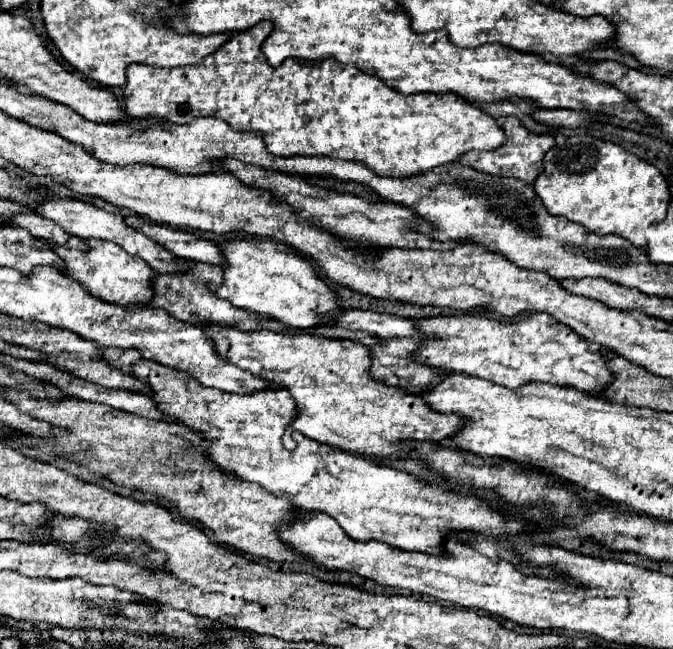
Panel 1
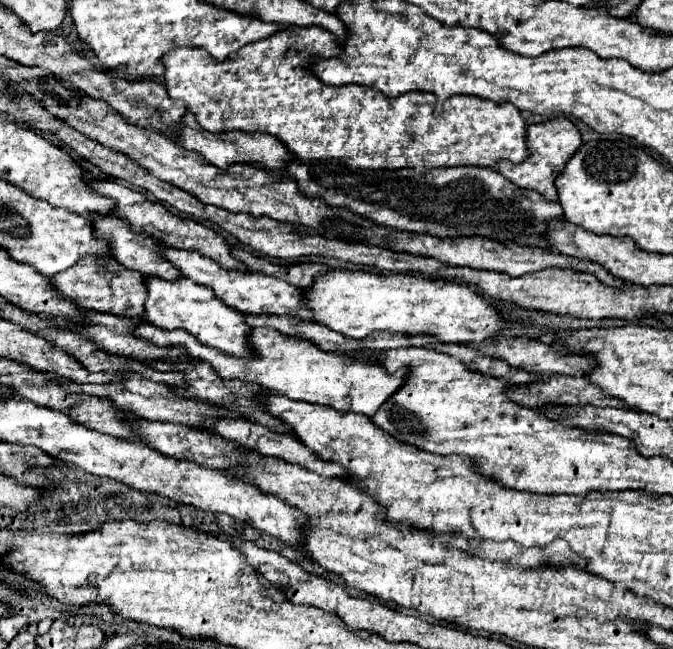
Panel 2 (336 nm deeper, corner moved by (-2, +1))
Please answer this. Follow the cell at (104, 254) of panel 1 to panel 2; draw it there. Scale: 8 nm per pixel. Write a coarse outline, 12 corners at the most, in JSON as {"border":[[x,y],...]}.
{"border":[[148,276],[146,320],[250,356],[244,314],[188,278]]}

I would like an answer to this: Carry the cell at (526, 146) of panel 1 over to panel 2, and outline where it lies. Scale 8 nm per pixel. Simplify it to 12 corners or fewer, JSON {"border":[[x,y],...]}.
{"border":[[568,118],[526,128],[530,156],[496,168],[556,200],[554,178],[582,144]]}

